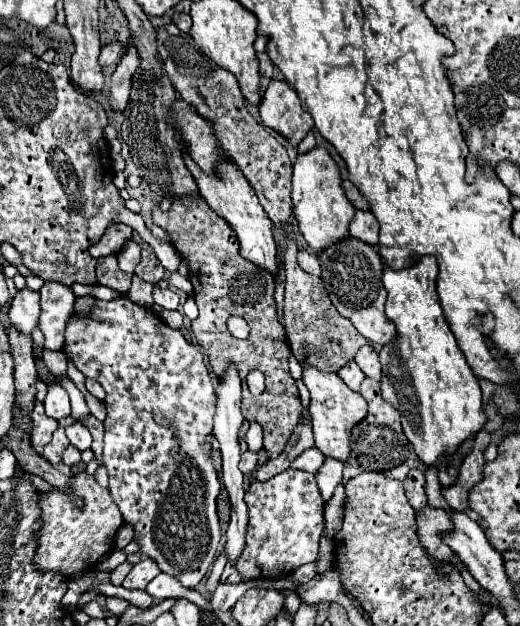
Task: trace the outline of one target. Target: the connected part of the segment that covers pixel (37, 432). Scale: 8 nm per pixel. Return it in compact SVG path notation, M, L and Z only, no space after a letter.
M42 402L34 404L30 416L32 416L32 446L36 446L36 452L42 452L44 446L50 442L54 430L58 428L58 422L44 414Z

